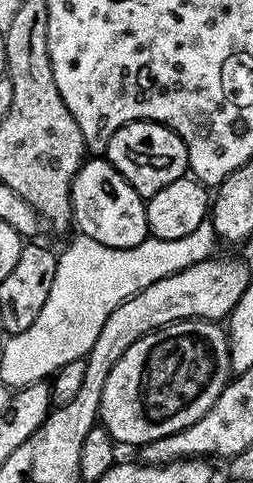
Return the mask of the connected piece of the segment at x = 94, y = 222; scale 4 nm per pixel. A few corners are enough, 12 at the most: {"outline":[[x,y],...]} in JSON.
{"outline":[[103,157],[73,177],[78,234],[113,249],[149,238],[147,204]]}

